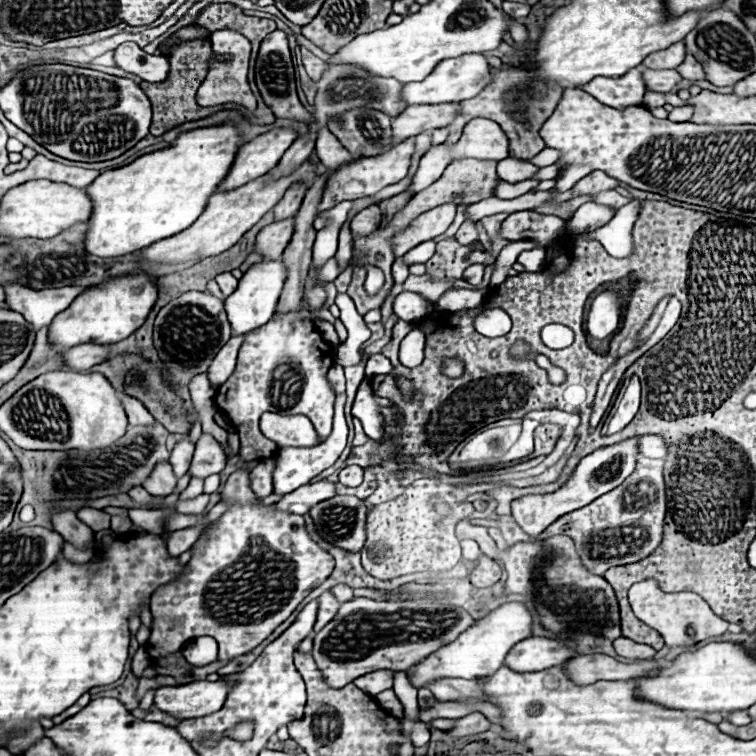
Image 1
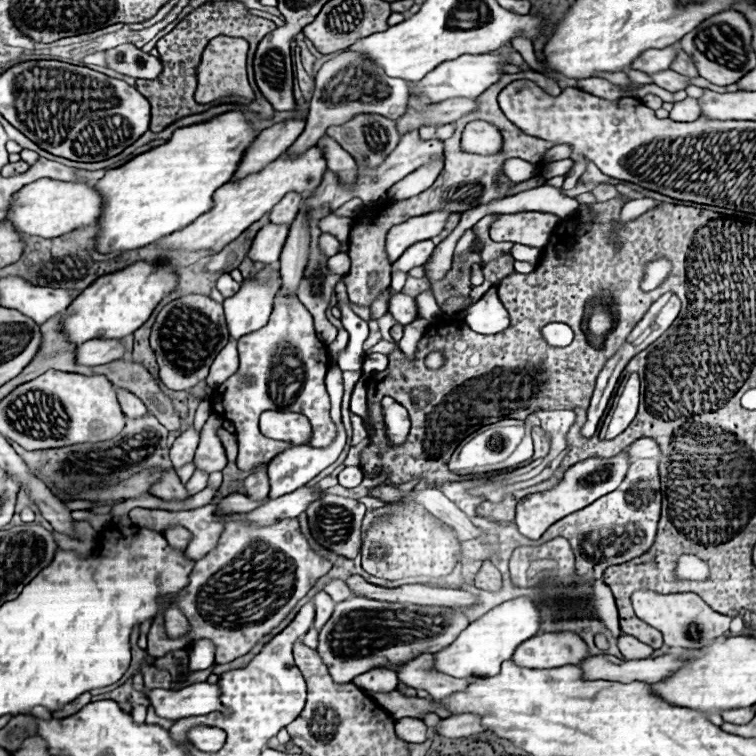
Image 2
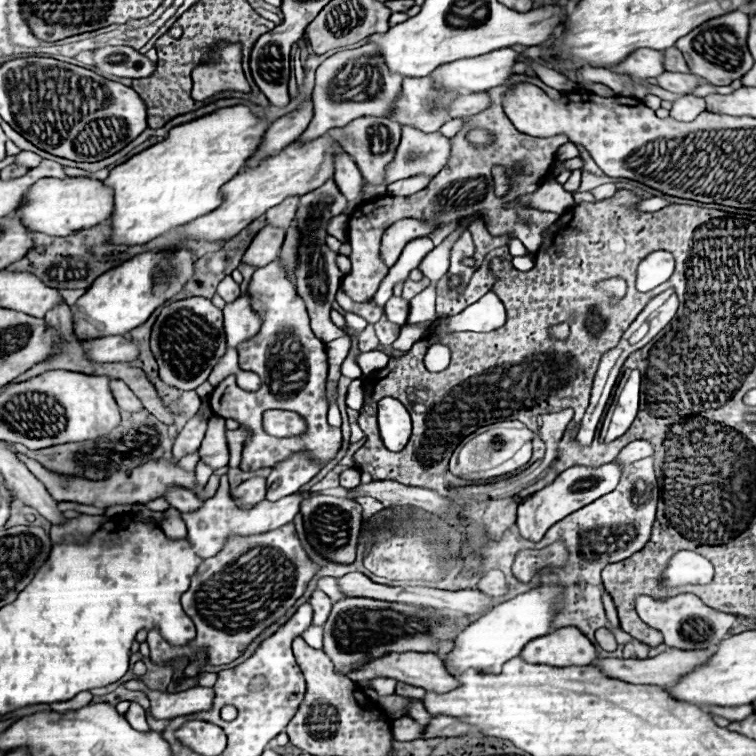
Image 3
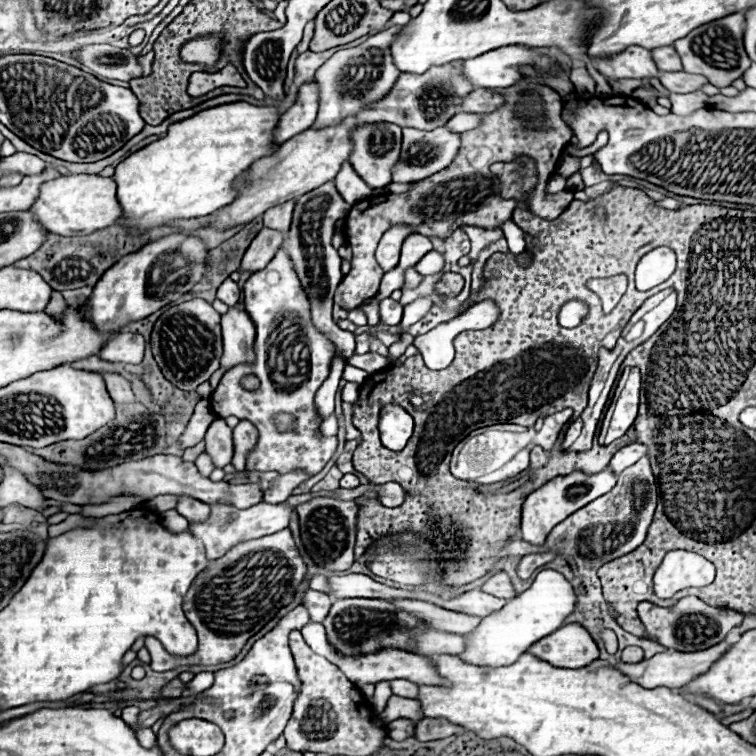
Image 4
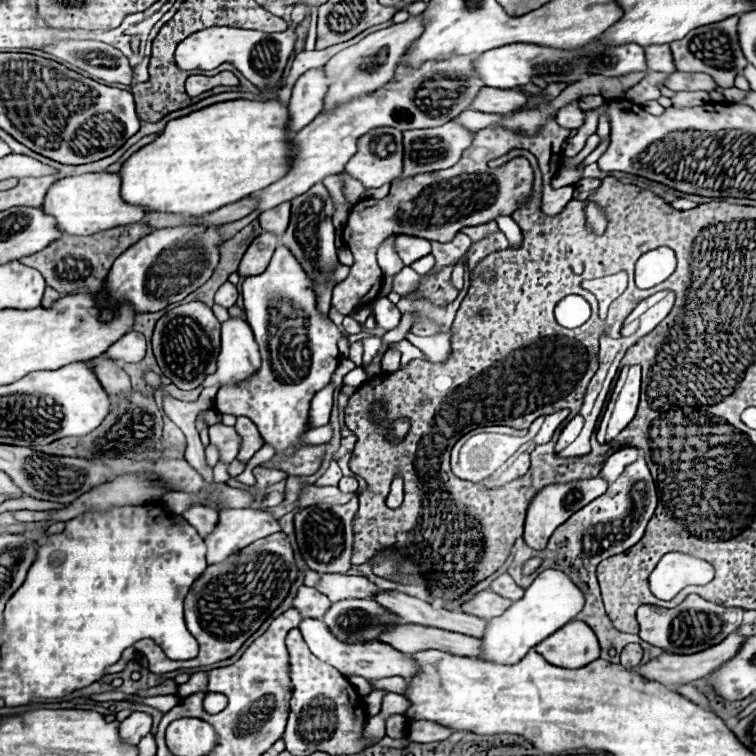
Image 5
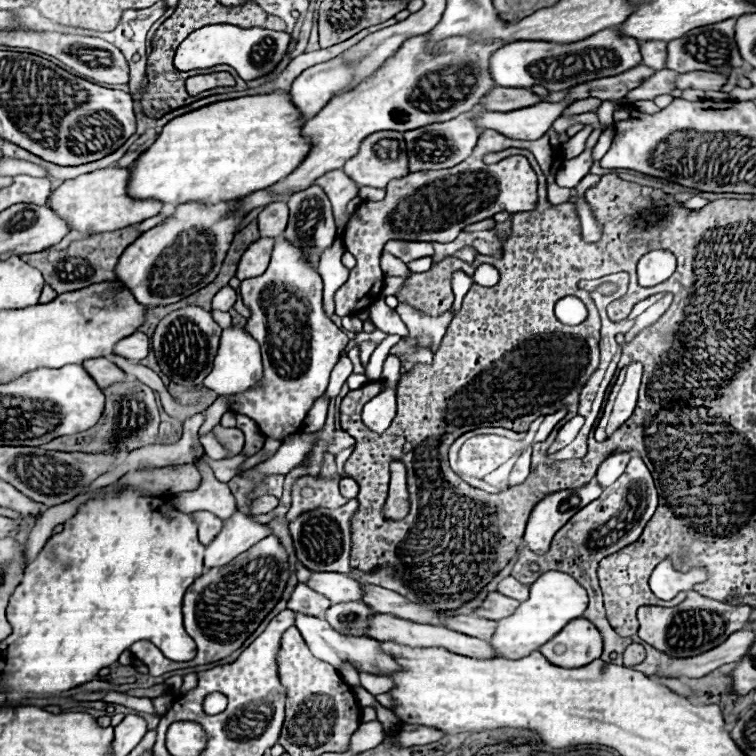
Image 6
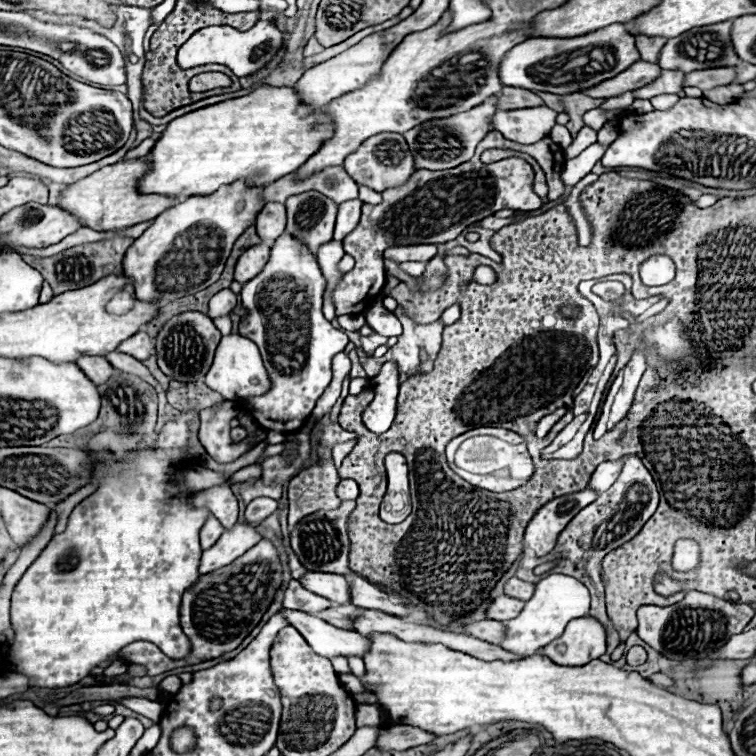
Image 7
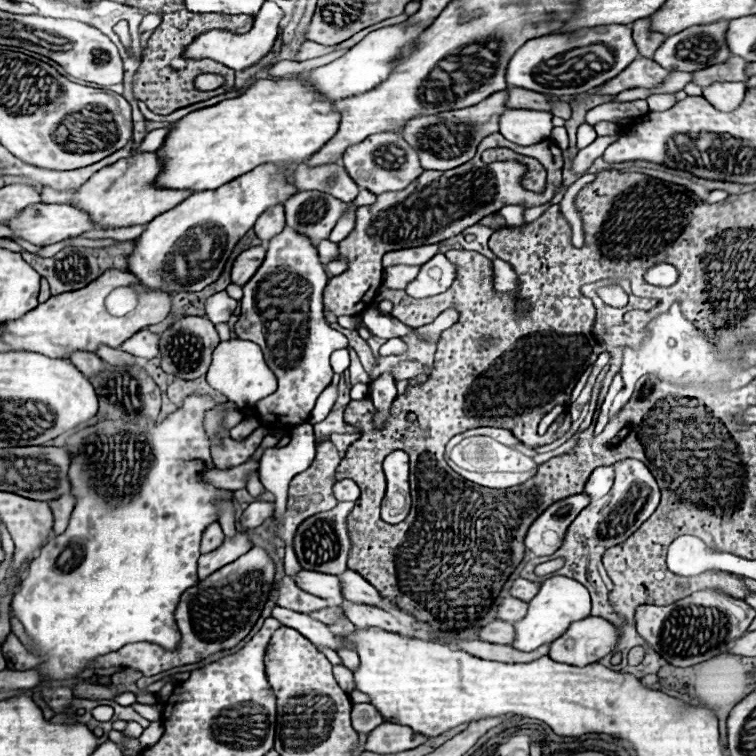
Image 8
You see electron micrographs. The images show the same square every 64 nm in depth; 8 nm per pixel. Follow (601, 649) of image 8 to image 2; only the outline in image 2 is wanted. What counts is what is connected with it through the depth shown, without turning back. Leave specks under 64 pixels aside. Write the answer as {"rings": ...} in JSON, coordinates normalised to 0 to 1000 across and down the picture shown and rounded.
{"rings":[[[730,836],[704,841],[683,857],[677,876],[690,884],[730,884],[749,878],[767,878],[778,870],[778,857],[759,836]]]}

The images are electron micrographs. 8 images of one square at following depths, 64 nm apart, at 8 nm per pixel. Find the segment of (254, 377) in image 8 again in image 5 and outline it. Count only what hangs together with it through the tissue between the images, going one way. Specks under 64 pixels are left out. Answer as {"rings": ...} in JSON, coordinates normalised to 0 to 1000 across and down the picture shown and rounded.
{"rings":[[[304,418],[294,426],[294,460],[288,468],[288,489],[275,497],[267,513],[315,508],[344,487],[341,455],[333,434],[323,421]]]}

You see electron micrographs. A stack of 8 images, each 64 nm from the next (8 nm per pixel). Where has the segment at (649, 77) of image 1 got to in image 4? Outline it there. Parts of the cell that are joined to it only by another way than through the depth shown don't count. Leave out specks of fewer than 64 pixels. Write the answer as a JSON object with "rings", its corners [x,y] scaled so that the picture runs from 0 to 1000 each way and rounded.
{"rings":[[[876,95],[873,108],[881,119],[886,119],[892,124],[921,122],[931,111],[937,111],[937,106],[931,101],[910,101],[910,95]]]}

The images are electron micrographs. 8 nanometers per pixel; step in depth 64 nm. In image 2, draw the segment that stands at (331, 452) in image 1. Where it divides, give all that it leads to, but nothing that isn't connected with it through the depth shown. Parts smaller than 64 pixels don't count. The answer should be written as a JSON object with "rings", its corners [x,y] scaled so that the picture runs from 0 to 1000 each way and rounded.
{"rings":[[[447,558],[444,566],[447,566],[447,574],[437,590],[431,593],[386,590],[354,614],[357,659],[368,659],[368,656],[389,651],[392,646],[407,640],[418,627],[423,627],[439,611],[444,611],[444,606],[458,590],[455,561]]]}

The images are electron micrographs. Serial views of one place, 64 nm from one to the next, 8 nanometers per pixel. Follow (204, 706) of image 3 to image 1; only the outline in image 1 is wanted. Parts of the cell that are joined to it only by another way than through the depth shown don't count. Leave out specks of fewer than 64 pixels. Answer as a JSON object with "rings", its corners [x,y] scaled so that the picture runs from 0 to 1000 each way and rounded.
{"rings":[[[294,894],[286,902],[262,899],[243,907],[214,907],[206,913],[204,934],[230,950],[275,947],[296,934],[307,905],[304,894]]]}

